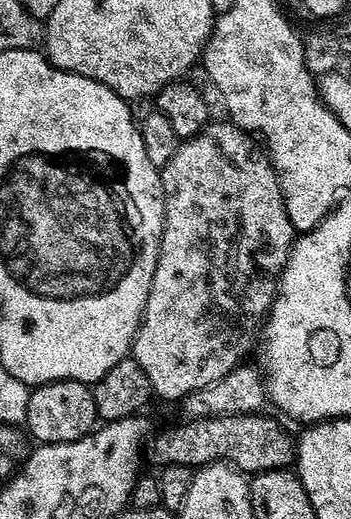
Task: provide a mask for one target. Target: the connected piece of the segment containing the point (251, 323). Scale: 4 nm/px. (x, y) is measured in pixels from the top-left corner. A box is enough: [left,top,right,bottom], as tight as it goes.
[132,121,296,401]

